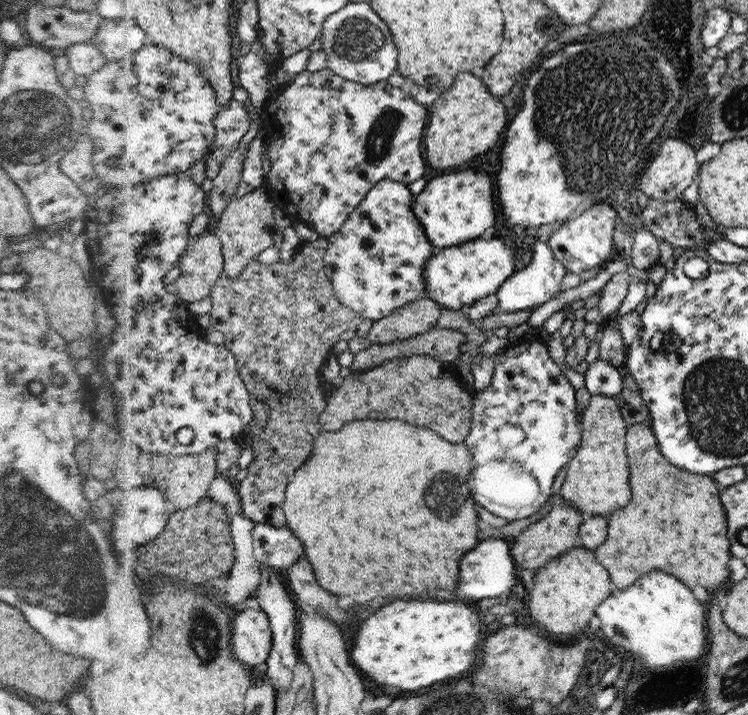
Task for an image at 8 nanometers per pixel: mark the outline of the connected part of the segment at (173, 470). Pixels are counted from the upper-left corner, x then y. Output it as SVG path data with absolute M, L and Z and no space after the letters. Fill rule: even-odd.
M210 447L206 452L195 455L171 456L153 465L150 482L166 490L166 496L170 496L170 502L180 508L180 512L194 509L196 504L200 504L208 496L212 482L216 480L219 470L219 449Z

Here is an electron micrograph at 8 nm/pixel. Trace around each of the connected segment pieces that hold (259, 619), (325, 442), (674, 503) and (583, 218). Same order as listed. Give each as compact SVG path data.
M248 608L235 615L233 649L247 666L266 663L273 651L271 616L262 608Z
M396 419L355 420L347 423L338 432L325 431L320 435L315 444L314 456L310 457L309 462L297 472L294 480L291 480L287 488L284 506L289 520L289 528L294 530L306 544L306 552L308 552L310 562L316 568L318 582L326 590L330 590L338 596L352 596L360 604L366 604L374 598L390 598L390 596L394 596L398 600L400 598L406 600L406 598L414 598L414 596L422 594L422 590L450 590L454 596L459 578L458 562L460 562L462 554L466 554L468 550L472 550L478 544L479 524L476 522L480 522L480 516L476 516L472 492L468 490L467 483L471 470L472 454L465 443L450 442L434 432L434 429L417 427Z
M652 422L628 426L629 483L634 486L630 504L622 510L614 511L608 517L606 540L593 553L612 574L618 590L632 587L643 575L650 571L662 571L678 578L692 591L698 586L710 590L718 588L728 580L730 562L730 540L728 540L728 516L725 505L718 500L718 487L708 474L682 470L669 463L657 443Z
M599 202L592 205L580 217L557 226L548 240L548 245L562 266L566 267L567 272L580 274L584 270L592 270L598 264L607 262L612 252L612 240L614 240L612 232L618 216L619 214L616 214L610 205Z

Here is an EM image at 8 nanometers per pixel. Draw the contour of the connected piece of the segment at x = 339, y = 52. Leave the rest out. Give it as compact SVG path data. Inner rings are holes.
M351 2L330 16L322 32L323 49L329 56L329 68L346 80L364 85L381 83L397 72L398 51L388 25L374 12L372 4Z

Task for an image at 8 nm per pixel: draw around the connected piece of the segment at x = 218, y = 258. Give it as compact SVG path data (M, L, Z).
M209 232L196 237L180 260L181 275L175 281L188 303L210 297L225 274L225 246L221 237Z

